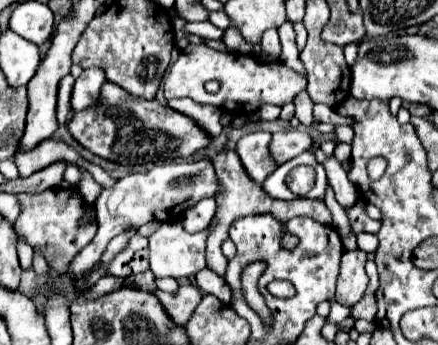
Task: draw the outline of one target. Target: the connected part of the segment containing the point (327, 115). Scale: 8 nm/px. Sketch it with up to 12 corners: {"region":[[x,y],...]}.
{"region":[[314,105],[314,121],[352,126],[352,119],[340,117],[332,107]]}

